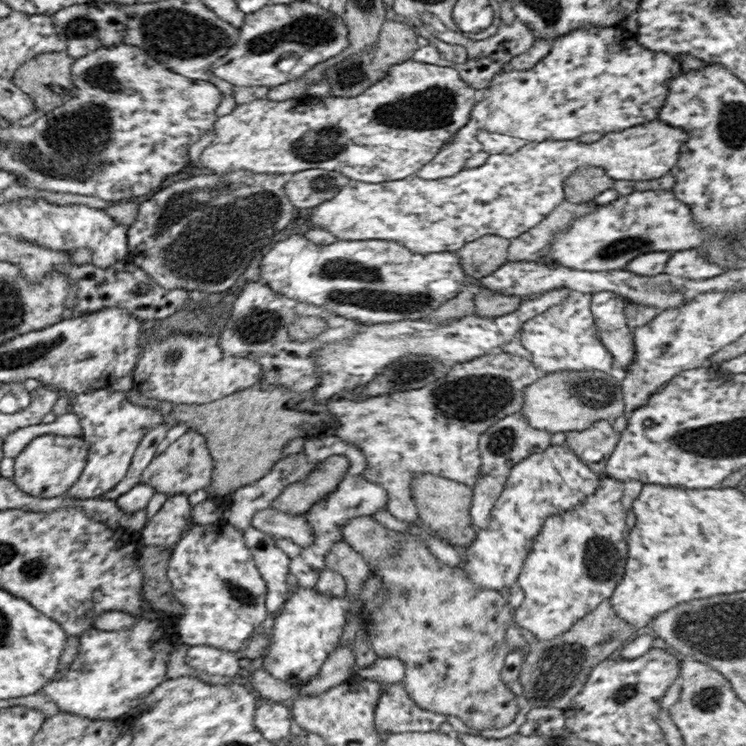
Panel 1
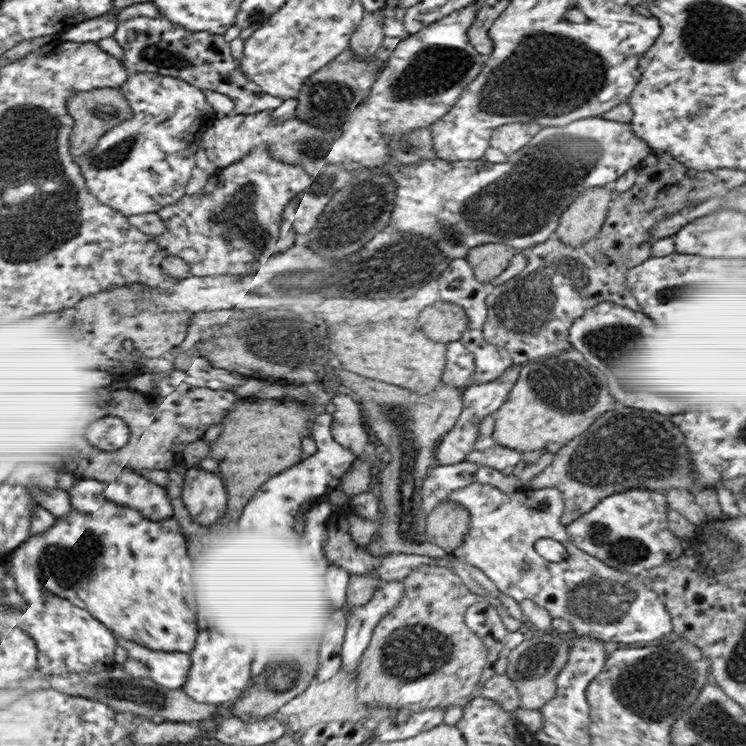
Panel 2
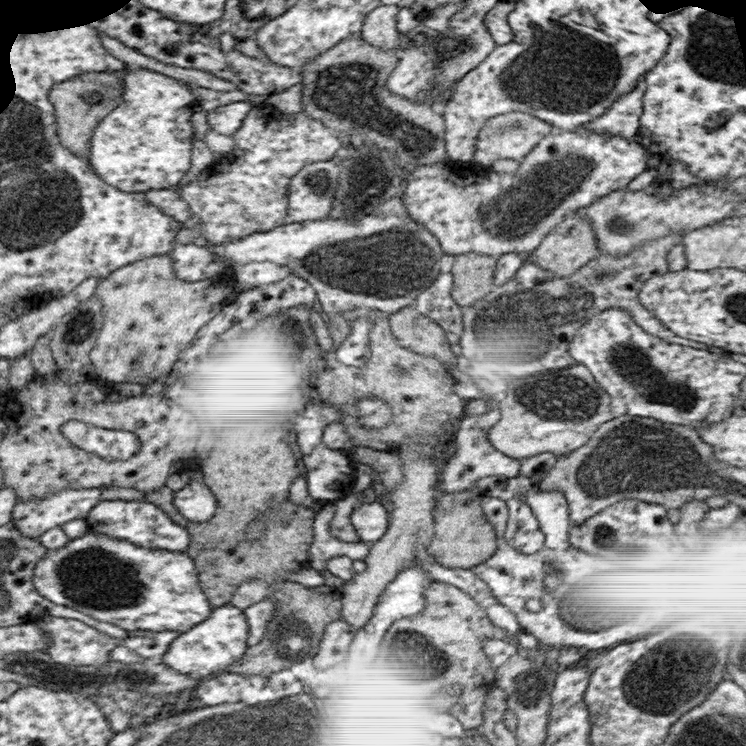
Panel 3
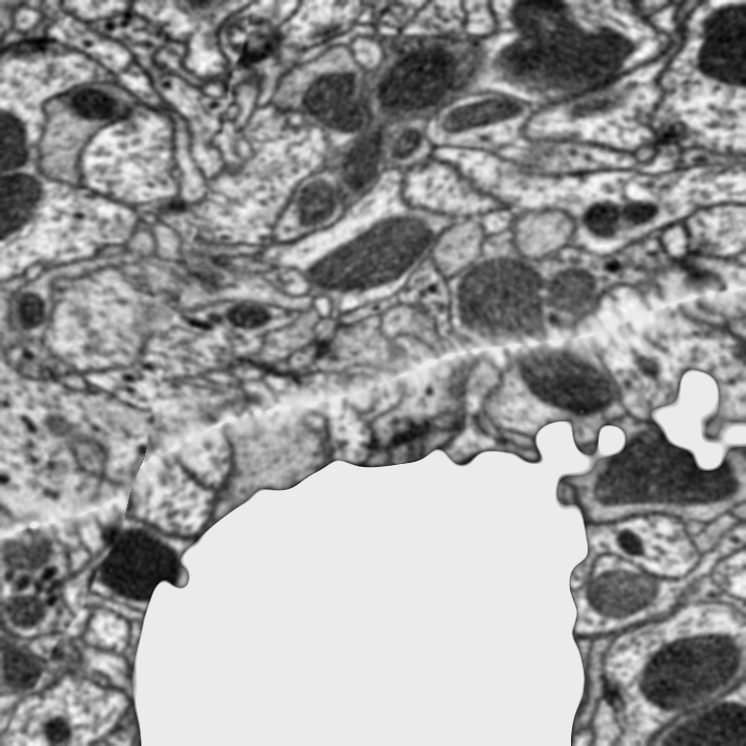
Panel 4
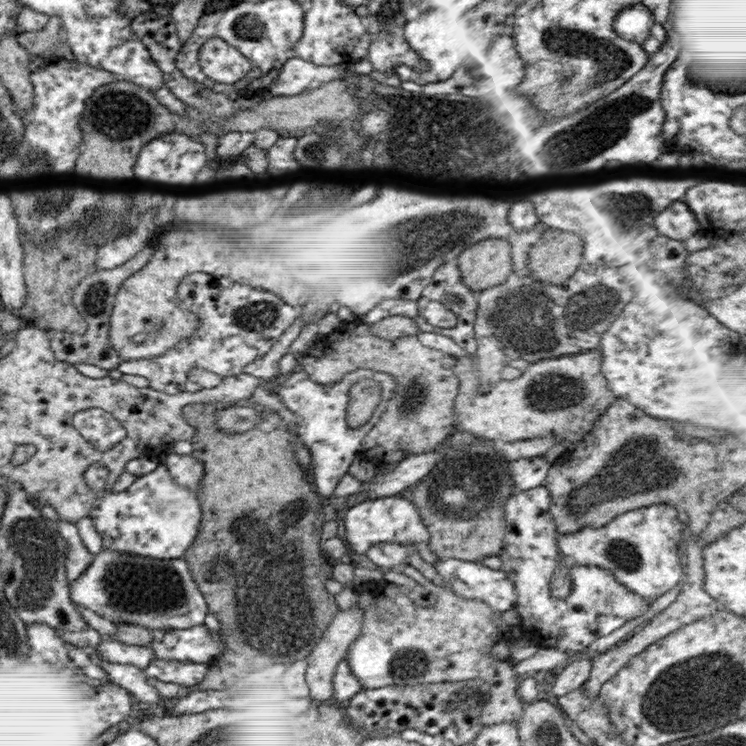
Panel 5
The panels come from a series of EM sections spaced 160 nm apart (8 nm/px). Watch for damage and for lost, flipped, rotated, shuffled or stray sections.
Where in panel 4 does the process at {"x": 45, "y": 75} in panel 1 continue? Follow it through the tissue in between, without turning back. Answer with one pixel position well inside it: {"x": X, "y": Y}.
{"x": 74, "y": 117}

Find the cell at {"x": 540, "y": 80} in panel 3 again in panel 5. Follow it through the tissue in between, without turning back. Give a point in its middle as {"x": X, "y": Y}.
{"x": 565, "y": 30}

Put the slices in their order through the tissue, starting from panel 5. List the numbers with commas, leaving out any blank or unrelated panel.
5, 4, 3, 2, 1

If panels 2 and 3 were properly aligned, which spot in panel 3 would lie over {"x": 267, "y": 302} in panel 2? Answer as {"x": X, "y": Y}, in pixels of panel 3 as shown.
{"x": 270, "y": 287}

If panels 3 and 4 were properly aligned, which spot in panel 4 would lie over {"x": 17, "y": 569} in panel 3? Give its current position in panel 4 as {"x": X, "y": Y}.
{"x": 31, "y": 574}

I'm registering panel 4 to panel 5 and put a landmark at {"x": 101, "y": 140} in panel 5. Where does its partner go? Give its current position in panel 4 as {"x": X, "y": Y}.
{"x": 70, "y": 121}

